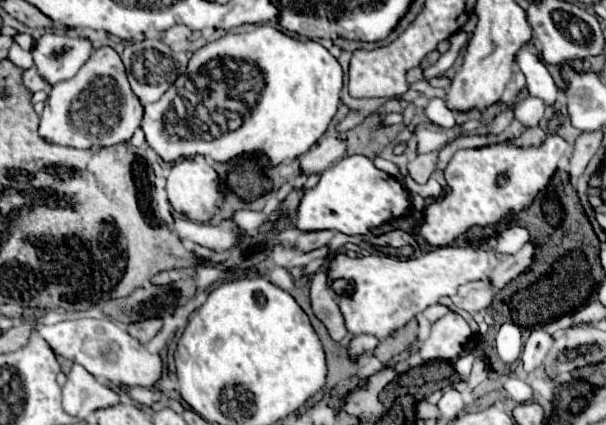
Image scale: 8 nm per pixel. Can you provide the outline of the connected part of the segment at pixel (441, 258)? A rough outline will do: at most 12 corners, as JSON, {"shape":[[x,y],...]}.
{"shape":[[448,245],[408,261],[338,253],[330,277],[358,285],[348,331],[386,339],[460,285],[490,253]]}

